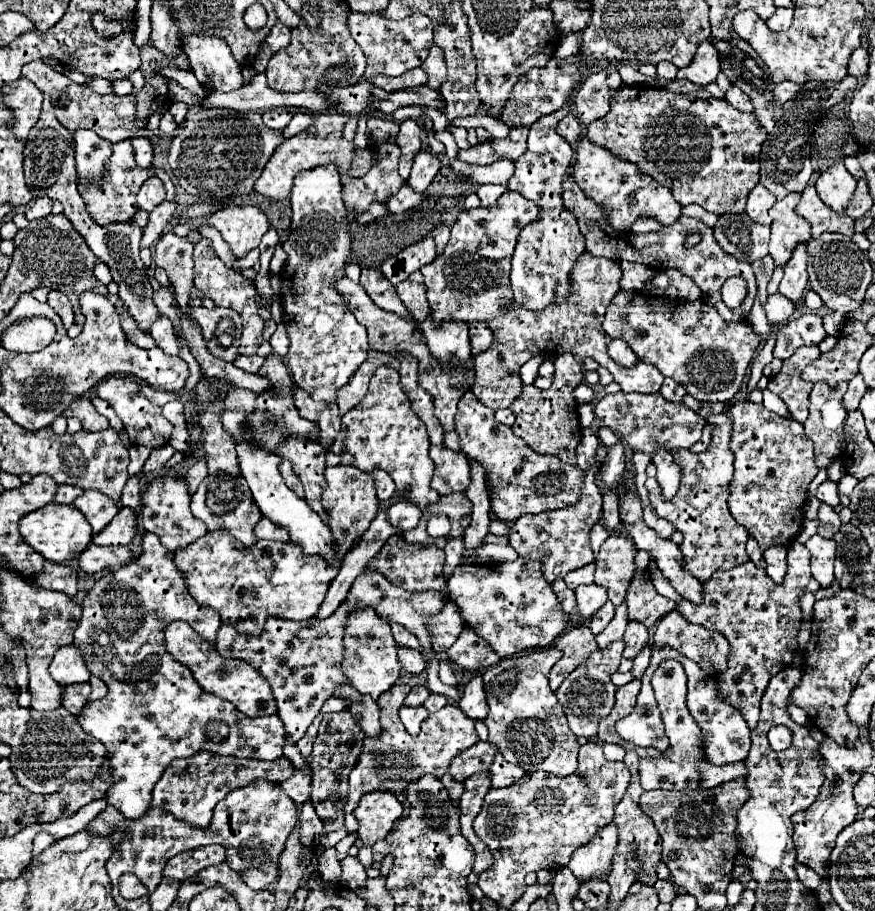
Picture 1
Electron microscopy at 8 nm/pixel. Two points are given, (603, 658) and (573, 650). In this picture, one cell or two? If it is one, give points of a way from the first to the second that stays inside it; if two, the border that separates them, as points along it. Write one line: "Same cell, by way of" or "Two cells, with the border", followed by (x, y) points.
Two cells, with the border (555, 692), (567, 679), (567, 676), (576, 667), (582, 665), (599, 648)

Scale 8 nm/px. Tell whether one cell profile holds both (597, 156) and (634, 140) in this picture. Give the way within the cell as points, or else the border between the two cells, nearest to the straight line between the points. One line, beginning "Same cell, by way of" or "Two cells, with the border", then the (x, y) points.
Two cells, with the border (584, 133), (590, 138), (592, 143), (605, 147), (614, 155), (634, 163), (640, 171), (650, 175), (658, 183), (670, 189), (674, 199), (681, 205)

